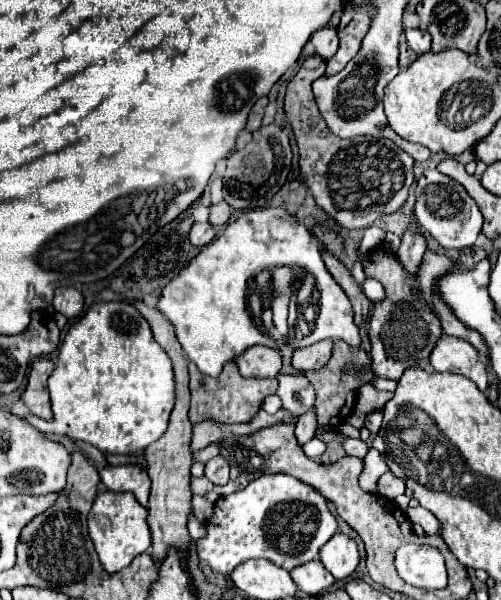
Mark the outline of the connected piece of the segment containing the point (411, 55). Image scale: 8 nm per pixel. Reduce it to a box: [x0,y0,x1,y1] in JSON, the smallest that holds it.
[400,39,418,69]

